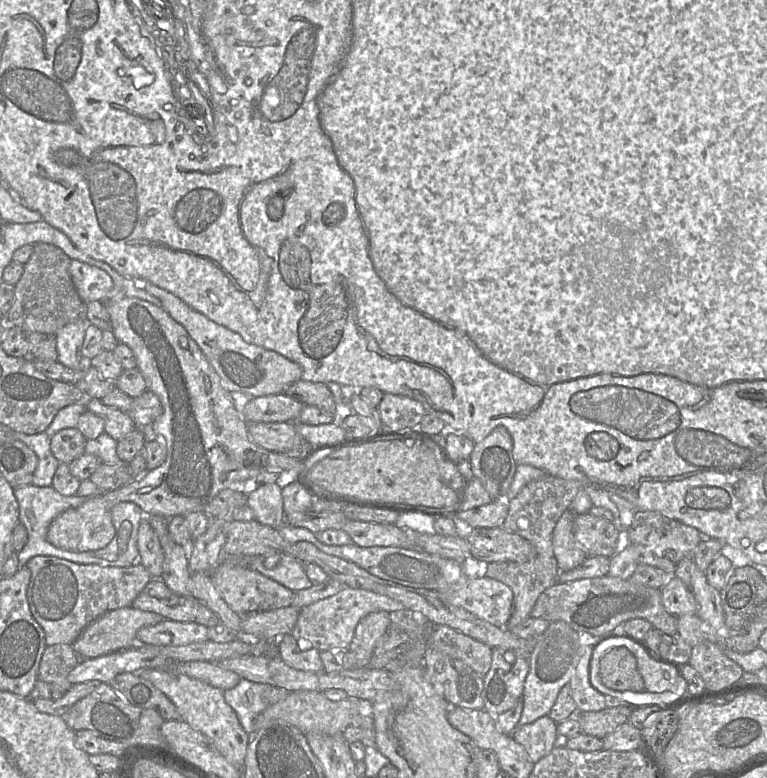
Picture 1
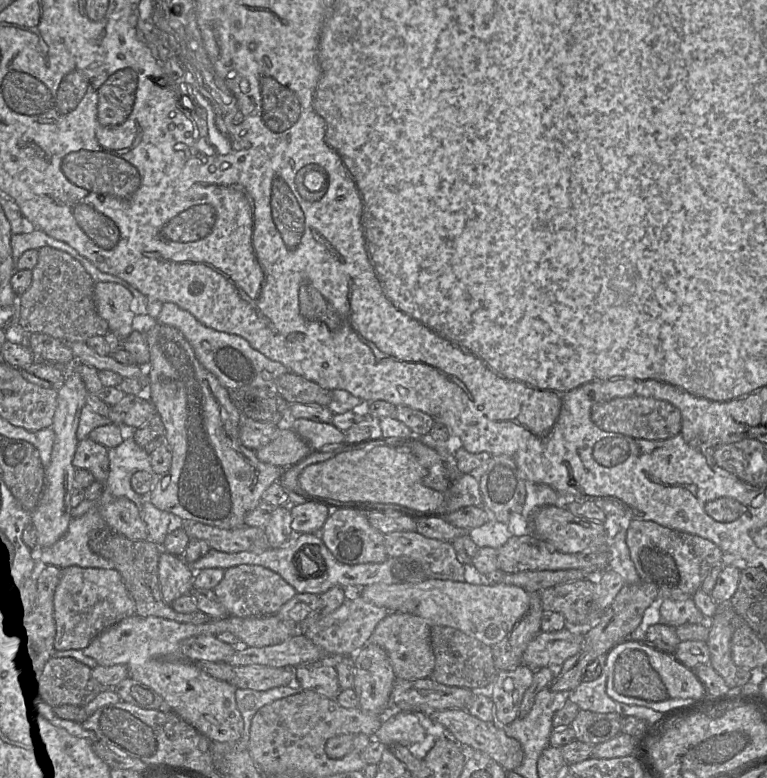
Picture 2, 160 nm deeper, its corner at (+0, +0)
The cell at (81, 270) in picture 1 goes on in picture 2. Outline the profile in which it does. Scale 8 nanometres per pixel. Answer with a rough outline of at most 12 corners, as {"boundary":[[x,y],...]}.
{"boundary":[[98,282],[94,298],[109,330],[124,341],[134,331],[133,295]]}

